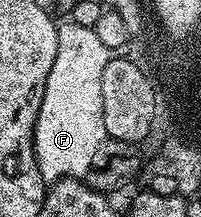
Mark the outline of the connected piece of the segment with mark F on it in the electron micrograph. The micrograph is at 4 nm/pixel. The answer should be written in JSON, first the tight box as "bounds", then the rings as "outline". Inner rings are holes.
{"bounds":[34,19,112,186],"outline":[[[67,19],[65,23],[58,24],[56,62],[52,62],[52,74],[48,74],[48,82],[44,90],[44,102],[40,102],[40,114],[36,118],[36,126],[34,127],[34,153],[38,159],[38,169],[42,177],[46,179],[47,185],[50,186],[67,178],[85,177],[87,170],[92,166],[92,158],[96,158],[96,150],[100,150],[100,146],[108,139],[104,130],[104,110],[100,106],[100,81],[104,75],[104,66],[108,66],[108,62],[112,59],[112,49],[104,46],[104,42],[100,42],[100,38],[94,33],[93,28],[76,26],[76,22],[72,19]]]}

